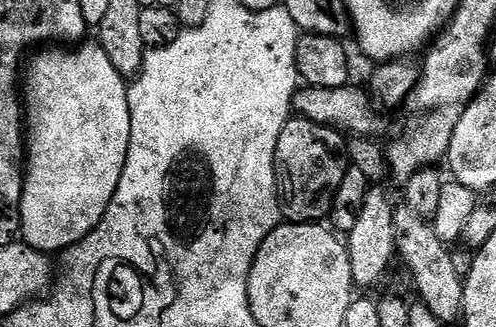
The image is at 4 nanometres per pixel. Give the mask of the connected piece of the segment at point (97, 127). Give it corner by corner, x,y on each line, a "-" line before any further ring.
81,42
79,45
56,45
51,49
41,50
41,55
31,56
32,64
27,64
26,74
22,79
22,107
26,112
26,170
24,173
24,192
20,198
20,229
23,242
35,251
53,253
71,249
93,231
102,221
114,193
118,189
118,181
122,177
122,169
126,165
126,157
130,149
130,105
128,104
129,84
123,75
114,69
110,57
95,42

